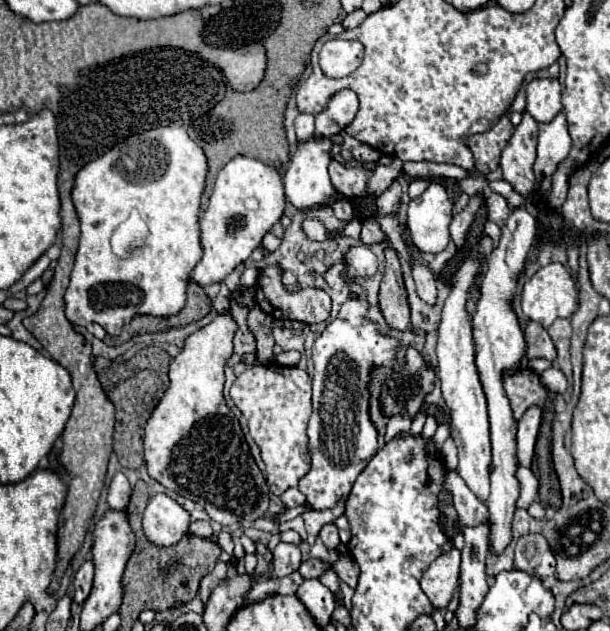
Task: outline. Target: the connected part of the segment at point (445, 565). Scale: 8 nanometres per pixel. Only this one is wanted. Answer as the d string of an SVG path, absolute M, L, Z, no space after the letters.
M452 548L450 552L438 556L422 576L422 590L430 598L434 608L446 608L452 600L460 578L460 550Z

